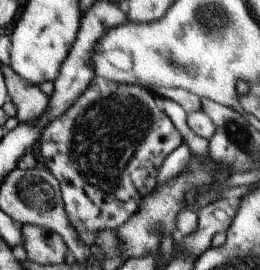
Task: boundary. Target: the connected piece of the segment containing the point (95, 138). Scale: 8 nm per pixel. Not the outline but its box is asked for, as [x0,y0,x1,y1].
[39,76,181,247]

